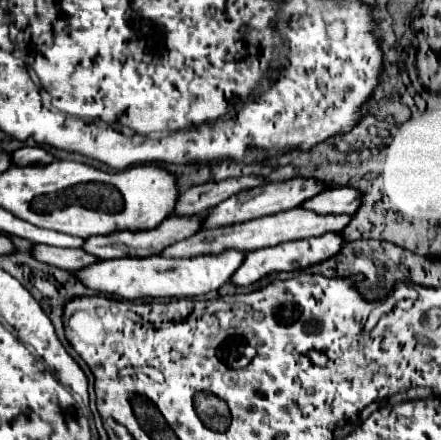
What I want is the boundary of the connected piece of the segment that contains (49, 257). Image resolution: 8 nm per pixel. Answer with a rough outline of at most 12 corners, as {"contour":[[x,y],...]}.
{"contour":[[33,243],[31,253],[53,267],[77,271],[97,257],[83,249]]}

